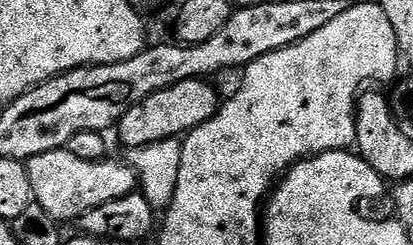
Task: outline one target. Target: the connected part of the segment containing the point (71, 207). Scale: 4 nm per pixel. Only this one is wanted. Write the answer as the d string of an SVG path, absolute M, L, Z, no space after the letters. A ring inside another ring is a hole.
M60 149L28 159L26 165L35 202L56 221L77 221L85 213L89 213L89 209L97 209L97 205L105 205L105 201L117 201L132 194L137 187L134 169L123 161L114 163L111 157L98 159L95 163L81 161L77 153Z

